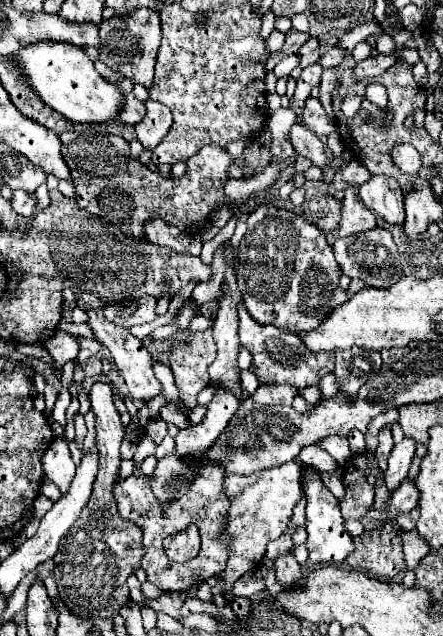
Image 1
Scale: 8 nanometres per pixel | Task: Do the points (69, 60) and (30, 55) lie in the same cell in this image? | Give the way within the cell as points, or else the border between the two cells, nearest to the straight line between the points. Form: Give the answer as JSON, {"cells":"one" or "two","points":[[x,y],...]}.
{"cells":"one","points":[[37,57]]}

